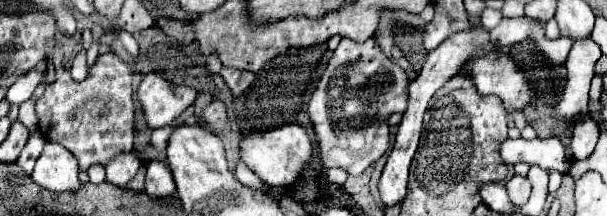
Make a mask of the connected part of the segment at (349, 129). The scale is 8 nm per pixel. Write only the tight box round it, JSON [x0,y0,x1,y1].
[307,37,409,175]

